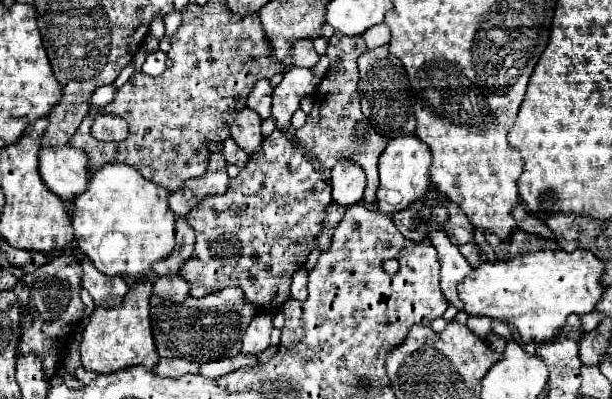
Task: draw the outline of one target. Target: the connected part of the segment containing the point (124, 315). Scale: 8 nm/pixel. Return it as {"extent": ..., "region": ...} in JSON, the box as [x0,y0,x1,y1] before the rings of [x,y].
{"extent":[81,280,159,374],"region":[[[143,280],[137,282],[127,294],[121,306],[117,308],[95,308],[91,312],[89,324],[85,326],[83,340],[81,340],[81,364],[89,372],[97,374],[111,374],[121,368],[129,366],[145,366],[155,370],[159,354],[153,342],[151,330],[151,316],[149,316],[149,298],[151,298],[153,282]]]}

